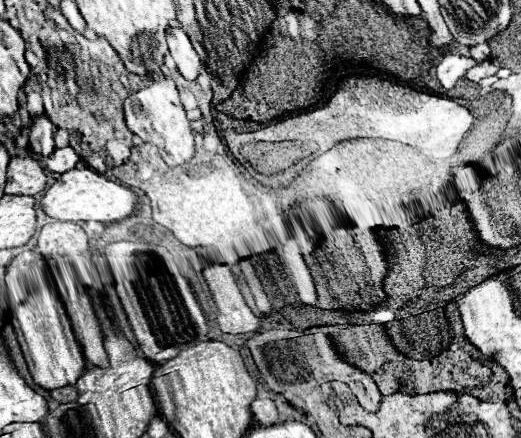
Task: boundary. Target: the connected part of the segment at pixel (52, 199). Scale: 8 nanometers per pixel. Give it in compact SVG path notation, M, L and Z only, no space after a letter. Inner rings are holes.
M82 166L82 168L72 168L64 172L44 194L44 212L50 218L56 220L68 220L68 222L86 222L86 220L98 220L98 222L116 222L124 220L134 212L136 204L136 194L126 188L124 184L112 182L106 176L98 174L96 170Z

